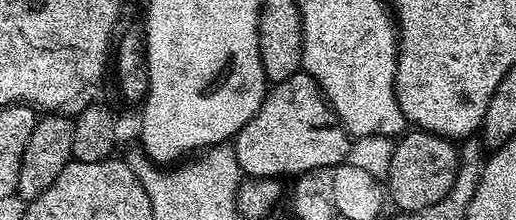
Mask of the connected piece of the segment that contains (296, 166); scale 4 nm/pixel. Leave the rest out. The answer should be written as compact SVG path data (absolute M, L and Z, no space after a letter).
M298 73L268 88L255 117L243 125L231 146L246 176L277 179L283 175L298 177L319 166L346 162L351 155L351 136L326 103L317 82Z

